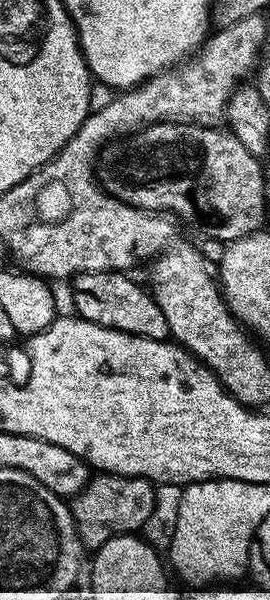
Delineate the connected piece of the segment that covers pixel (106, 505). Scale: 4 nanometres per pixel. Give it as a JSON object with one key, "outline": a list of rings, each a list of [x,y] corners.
{"outline":[[[99,473],[88,482],[85,490],[74,496],[70,504],[71,516],[75,518],[75,527],[79,531],[79,539],[83,542],[84,548],[98,549],[115,535],[130,535],[138,532],[138,527],[143,527],[151,519],[155,511],[155,490],[156,484],[149,479],[142,479],[136,475],[108,475]]]}

